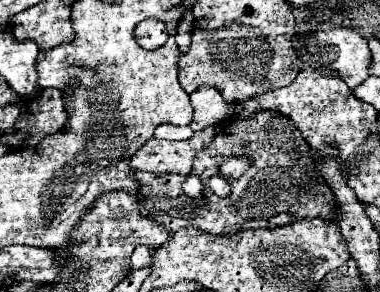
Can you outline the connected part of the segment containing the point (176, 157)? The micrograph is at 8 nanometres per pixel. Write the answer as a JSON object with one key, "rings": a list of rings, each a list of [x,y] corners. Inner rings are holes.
{"rings":[[[208,126],[200,132],[194,132],[192,138],[182,140],[182,142],[168,142],[168,140],[158,140],[150,138],[148,144],[144,144],[132,158],[130,158],[130,168],[136,170],[146,170],[154,174],[184,174],[188,176],[192,168],[192,160],[198,152],[204,150],[204,146],[214,140],[216,130],[214,126]]]}

